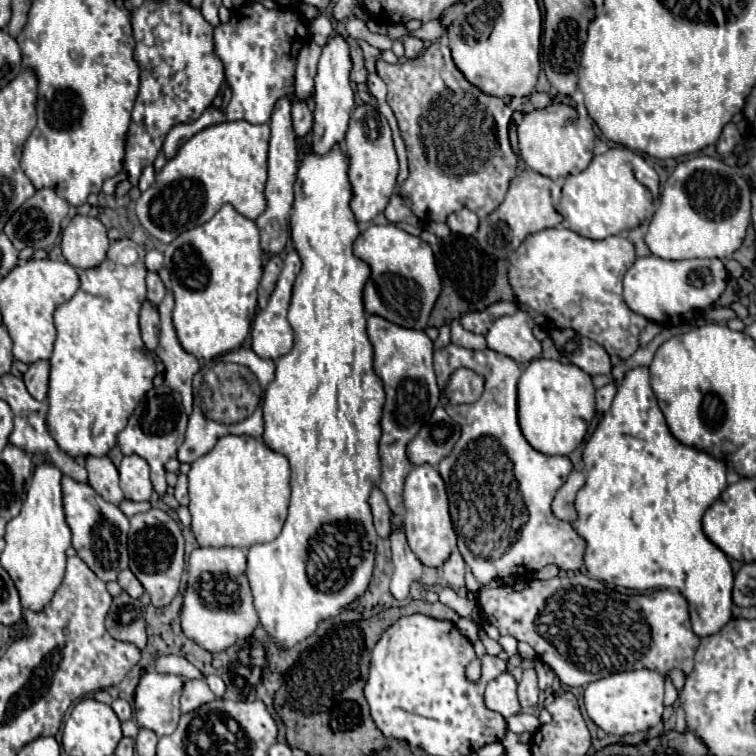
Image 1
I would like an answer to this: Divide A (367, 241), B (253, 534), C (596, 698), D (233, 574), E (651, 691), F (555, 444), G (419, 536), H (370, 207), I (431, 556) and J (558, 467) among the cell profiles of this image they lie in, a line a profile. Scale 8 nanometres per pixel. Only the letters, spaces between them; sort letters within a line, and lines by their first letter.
A
B
C E
D
F
G I
H
J

